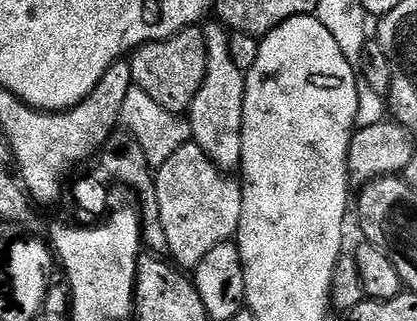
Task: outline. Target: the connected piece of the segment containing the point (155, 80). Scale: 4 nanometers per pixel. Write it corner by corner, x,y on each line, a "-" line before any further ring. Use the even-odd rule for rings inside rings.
198,27
182,29
162,41
150,41
141,45
134,50
129,62
134,84
138,89
148,91
148,95
152,95
152,99
156,99
156,103
160,103
160,107
164,107
169,113
185,114
204,83
205,35

